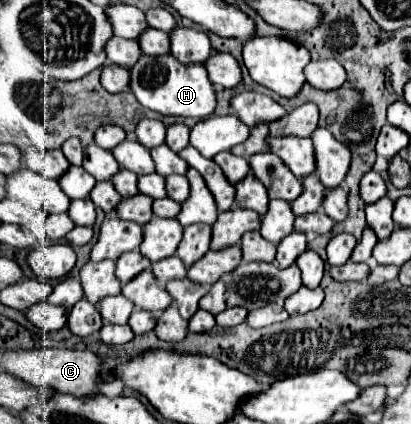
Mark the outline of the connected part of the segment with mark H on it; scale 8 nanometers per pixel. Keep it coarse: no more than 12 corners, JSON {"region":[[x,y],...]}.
{"region":[[142,54],[130,90],[142,106],[204,120],[216,96],[202,64]]}

